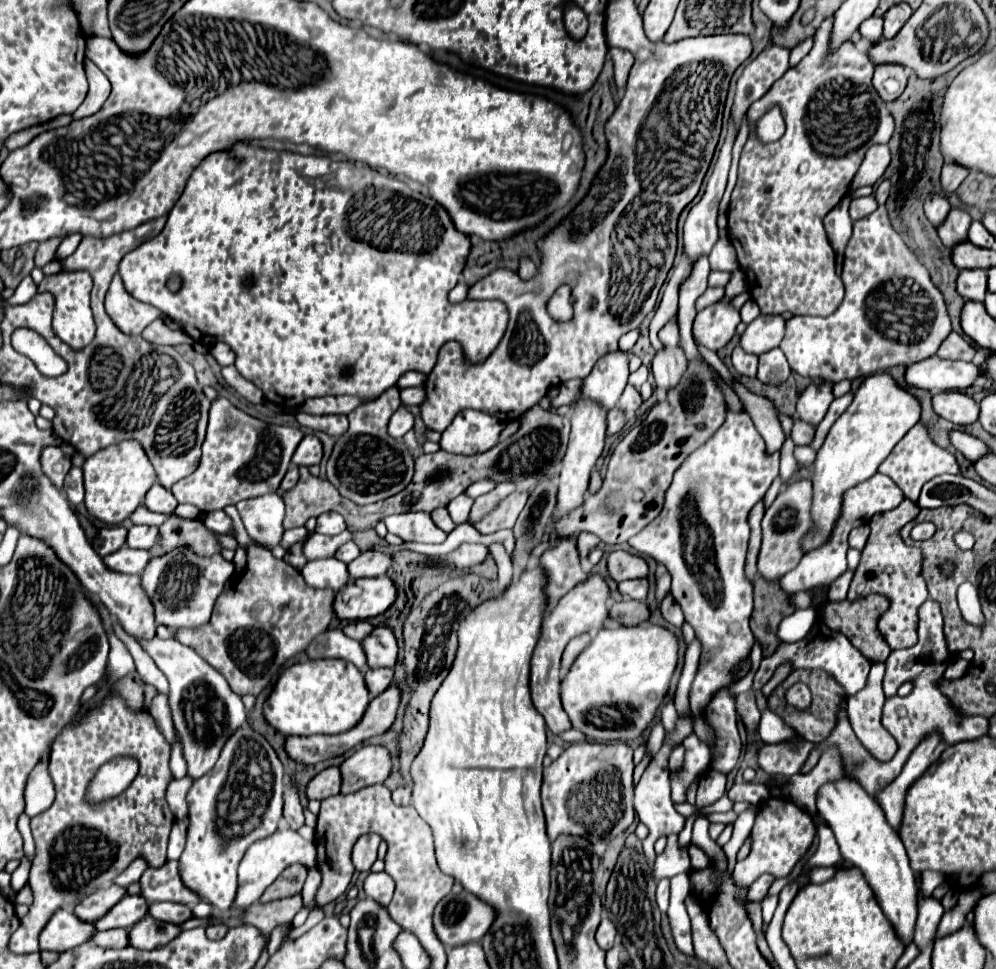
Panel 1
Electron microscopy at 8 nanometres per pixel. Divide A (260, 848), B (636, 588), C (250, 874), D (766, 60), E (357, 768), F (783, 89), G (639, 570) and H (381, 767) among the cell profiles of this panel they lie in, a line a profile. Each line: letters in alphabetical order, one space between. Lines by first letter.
A C
B
D
E H
F
G

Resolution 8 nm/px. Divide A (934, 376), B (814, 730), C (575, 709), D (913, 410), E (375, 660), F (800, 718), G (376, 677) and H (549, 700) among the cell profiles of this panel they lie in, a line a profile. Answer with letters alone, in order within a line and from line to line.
A
B F
C
D
E
G
H

